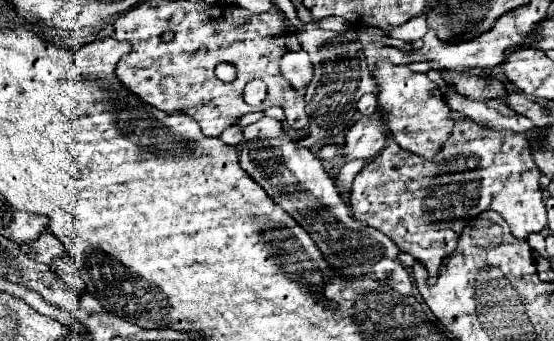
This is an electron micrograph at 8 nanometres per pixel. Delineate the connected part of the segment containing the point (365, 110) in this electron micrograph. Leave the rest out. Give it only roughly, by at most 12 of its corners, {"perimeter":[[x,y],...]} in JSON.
{"perimeter":[[365,94],[357,108],[363,116],[377,110],[373,94]]}

